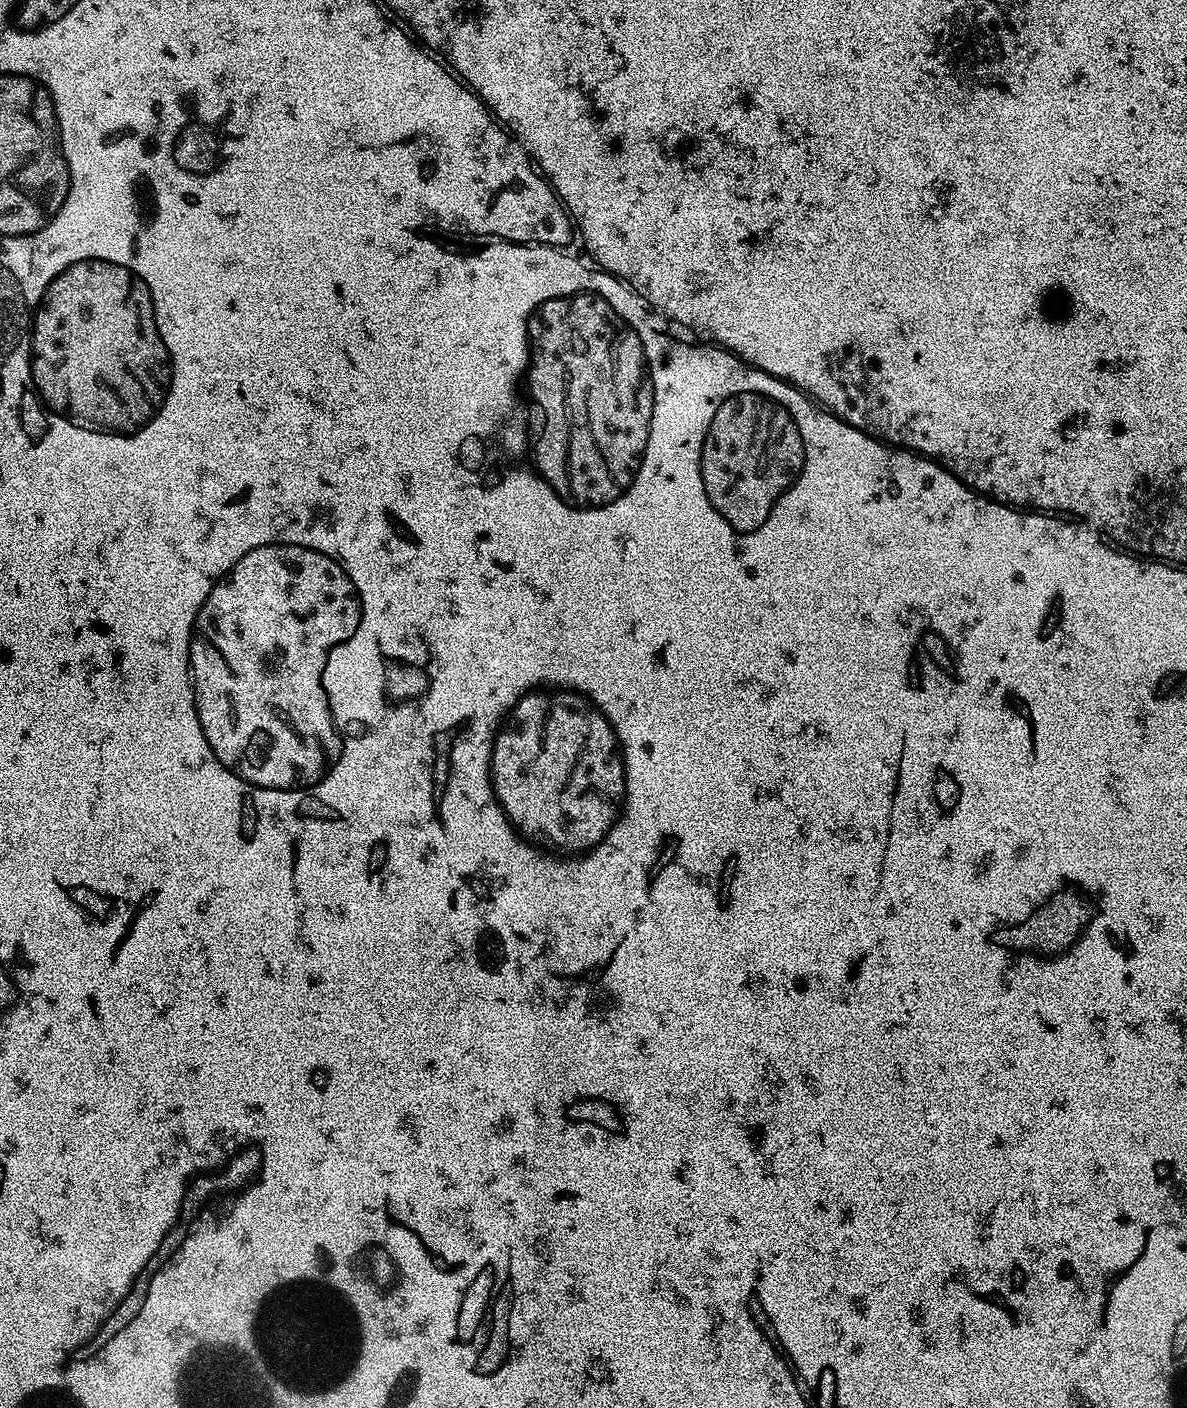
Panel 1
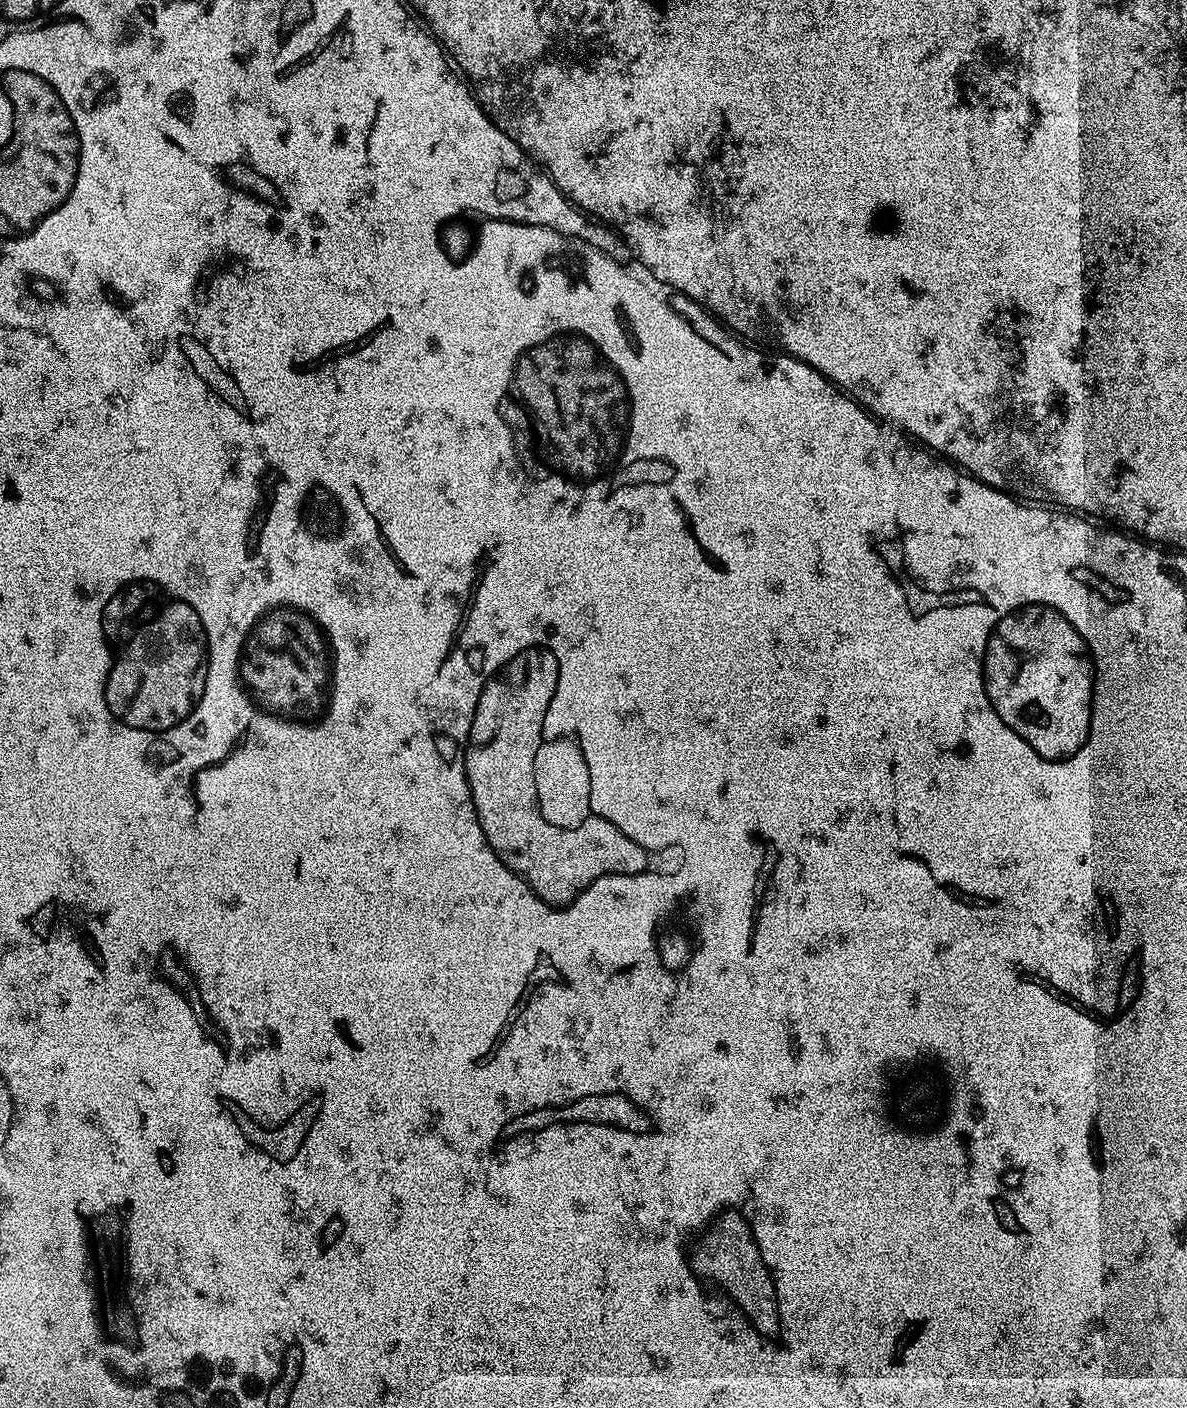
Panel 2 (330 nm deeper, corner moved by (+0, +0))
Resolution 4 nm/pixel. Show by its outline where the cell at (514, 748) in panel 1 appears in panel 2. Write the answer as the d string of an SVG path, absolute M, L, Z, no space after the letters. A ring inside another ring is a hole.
M527 648L516 657L491 680L482 690L480 701L476 703L476 713L472 716L472 729L468 735L466 749L466 771L468 782L472 789L472 804L476 807L476 816L480 819L482 830L490 842L492 849L498 854L498 858L514 874L522 877L534 890L534 894L542 902L546 902L551 908L556 904L556 659L551 648Z

